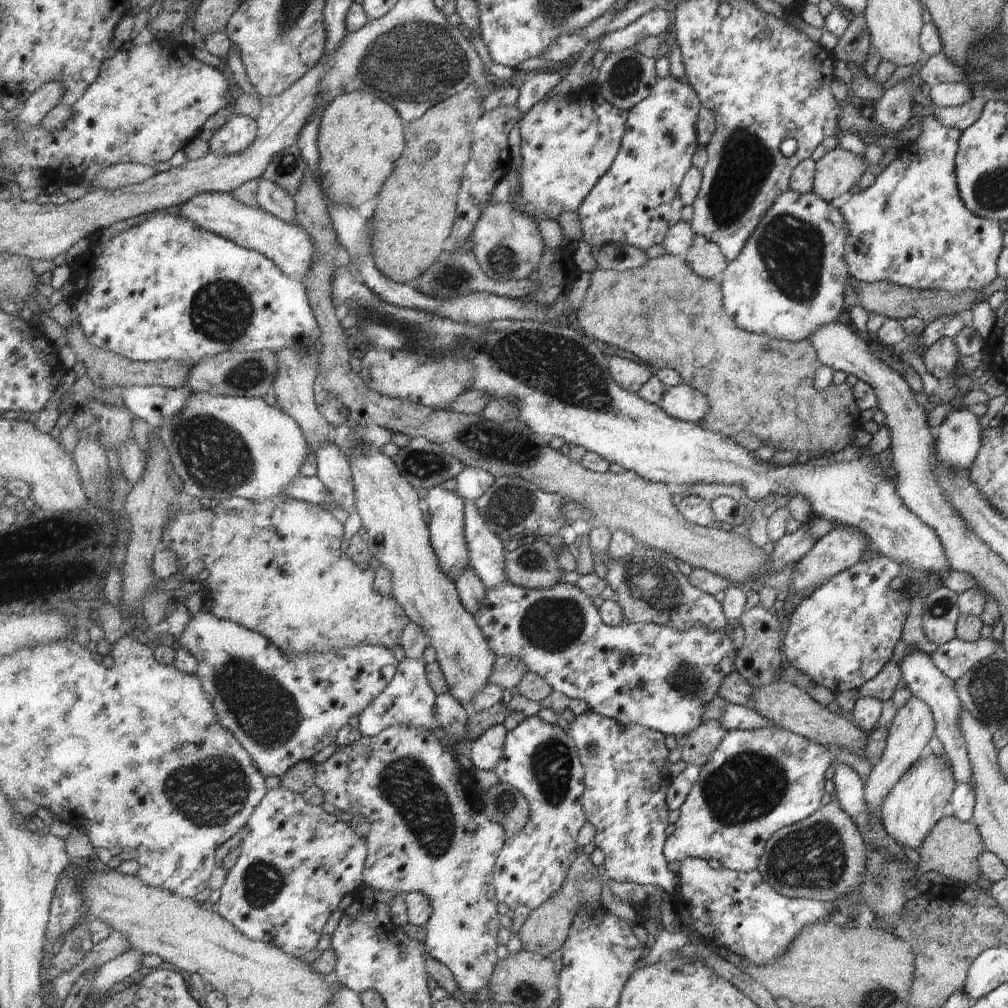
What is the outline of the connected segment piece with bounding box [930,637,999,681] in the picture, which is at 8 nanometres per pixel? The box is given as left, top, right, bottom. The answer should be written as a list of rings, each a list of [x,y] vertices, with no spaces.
[[[979,637],[973,642],[951,639],[930,654],[931,662],[949,680],[956,681],[977,662],[987,658],[998,646],[990,638]]]

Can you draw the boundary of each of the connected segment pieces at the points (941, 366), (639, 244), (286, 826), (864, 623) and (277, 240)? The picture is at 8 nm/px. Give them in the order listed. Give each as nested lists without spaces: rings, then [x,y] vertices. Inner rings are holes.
[[[939,338],[935,340],[922,354],[924,369],[937,380],[946,381],[947,376],[952,375],[959,361],[956,349],[956,340],[950,338]]]
[[[669,75],[657,82],[651,94],[629,111],[628,129],[616,161],[577,210],[583,240],[597,248],[621,243],[644,251],[665,242],[669,230],[683,221],[685,204],[680,196],[680,186],[692,169],[693,156],[699,150],[697,118],[701,107],[701,99],[693,85],[685,77],[679,79]]]
[[[277,787],[276,789],[269,789],[264,801],[253,812],[252,817],[249,818],[248,824],[244,826],[241,832],[241,840],[238,847],[239,857],[238,861],[232,866],[229,871],[229,876],[225,884],[220,888],[221,895],[217,902],[218,912],[237,927],[237,930],[241,930],[245,936],[253,940],[259,940],[261,942],[269,942],[273,946],[278,946],[281,950],[295,956],[295,958],[301,958],[308,952],[313,952],[321,940],[321,936],[325,934],[325,925],[328,924],[329,918],[333,916],[333,912],[339,908],[341,900],[350,894],[353,896],[354,892],[364,884],[364,868],[365,863],[368,861],[369,848],[363,844],[363,838],[359,838],[349,824],[345,822],[339,822],[334,815],[328,814],[321,808],[321,806],[313,806],[309,804],[304,798],[304,795],[294,793],[292,790],[287,790],[285,787]]]
[[[878,555],[871,560],[859,560],[853,566],[832,576],[825,584],[816,587],[790,614],[781,646],[783,661],[801,674],[809,676],[815,685],[824,686],[834,694],[844,690],[856,690],[861,684],[871,680],[890,660],[893,647],[901,638],[905,616],[909,612],[910,593],[893,590],[888,585],[889,581],[901,572],[900,565]]]
[[[202,193],[182,204],[180,215],[193,224],[228,238],[239,246],[261,252],[270,258],[286,275],[306,274],[311,270],[313,243],[303,225],[283,222],[263,207],[252,208],[233,198],[232,193]]]

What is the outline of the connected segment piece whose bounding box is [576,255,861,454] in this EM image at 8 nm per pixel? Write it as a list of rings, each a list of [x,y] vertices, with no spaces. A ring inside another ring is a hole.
[[[678,256],[649,259],[641,268],[625,272],[601,268],[594,270],[591,286],[576,314],[585,335],[603,340],[609,346],[629,350],[635,356],[643,358],[643,362],[647,364],[653,362],[651,366],[655,366],[655,371],[673,368],[681,374],[685,383],[701,390],[701,394],[705,394],[708,399],[709,408],[700,422],[705,430],[731,439],[739,432],[751,432],[761,440],[761,445],[769,446],[775,451],[793,450],[803,454],[843,450],[851,444],[851,436],[856,429],[861,428],[860,410],[857,410],[852,389],[847,384],[831,383],[825,390],[813,388],[813,360],[816,354],[808,340],[789,342],[741,330],[724,309],[719,281],[701,278]]]

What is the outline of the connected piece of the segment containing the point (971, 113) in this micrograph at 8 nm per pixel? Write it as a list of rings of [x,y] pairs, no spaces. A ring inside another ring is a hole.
[[[972,96],[969,102],[957,106],[957,108],[936,107],[933,110],[933,116],[943,126],[951,126],[951,128],[961,132],[977,122],[977,119],[981,116],[984,101],[982,97]]]

